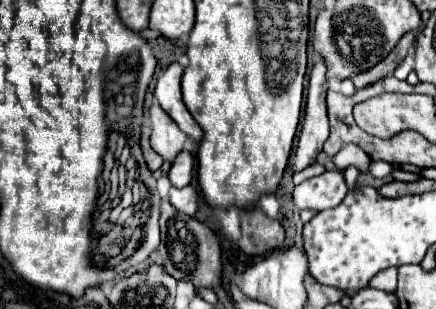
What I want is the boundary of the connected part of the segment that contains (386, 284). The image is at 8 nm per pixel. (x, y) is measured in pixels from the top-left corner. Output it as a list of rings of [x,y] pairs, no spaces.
[[[397,267],[383,269],[379,275],[375,275],[371,279],[369,287],[381,289],[381,291],[387,291],[387,293],[395,293],[395,287],[397,287]]]

